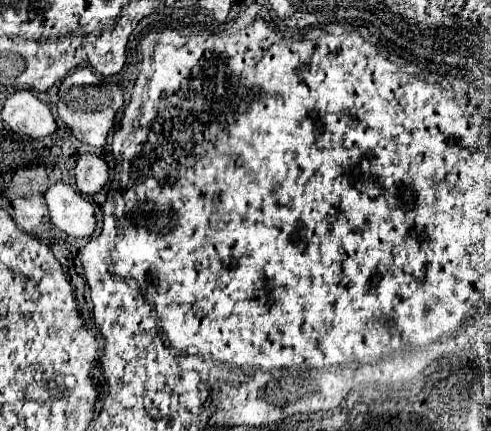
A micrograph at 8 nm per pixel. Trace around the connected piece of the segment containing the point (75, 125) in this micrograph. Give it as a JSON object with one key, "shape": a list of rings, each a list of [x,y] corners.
{"shape":[[[79,68],[71,76],[65,76],[59,86],[59,102],[57,112],[61,120],[71,128],[77,140],[83,144],[103,148],[109,130],[113,128],[113,120],[117,110],[123,106],[123,92],[117,84],[105,82],[91,68]]]}

